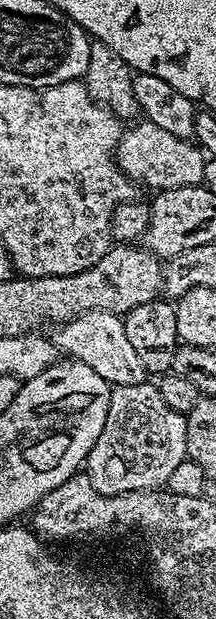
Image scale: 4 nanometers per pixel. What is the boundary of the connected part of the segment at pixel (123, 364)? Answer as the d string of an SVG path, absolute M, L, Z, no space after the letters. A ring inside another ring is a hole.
M87 311L78 317L69 319L67 323L61 323L55 328L56 332L51 332L50 338L57 348L67 358L77 359L82 365L90 365L90 369L94 369L94 373L98 373L98 377L102 377L112 387L121 387L122 385L138 385L145 382L146 372L142 361L138 357L138 353L134 349L134 345L130 345L130 341L126 338L126 329L121 316L114 314L112 311Z

